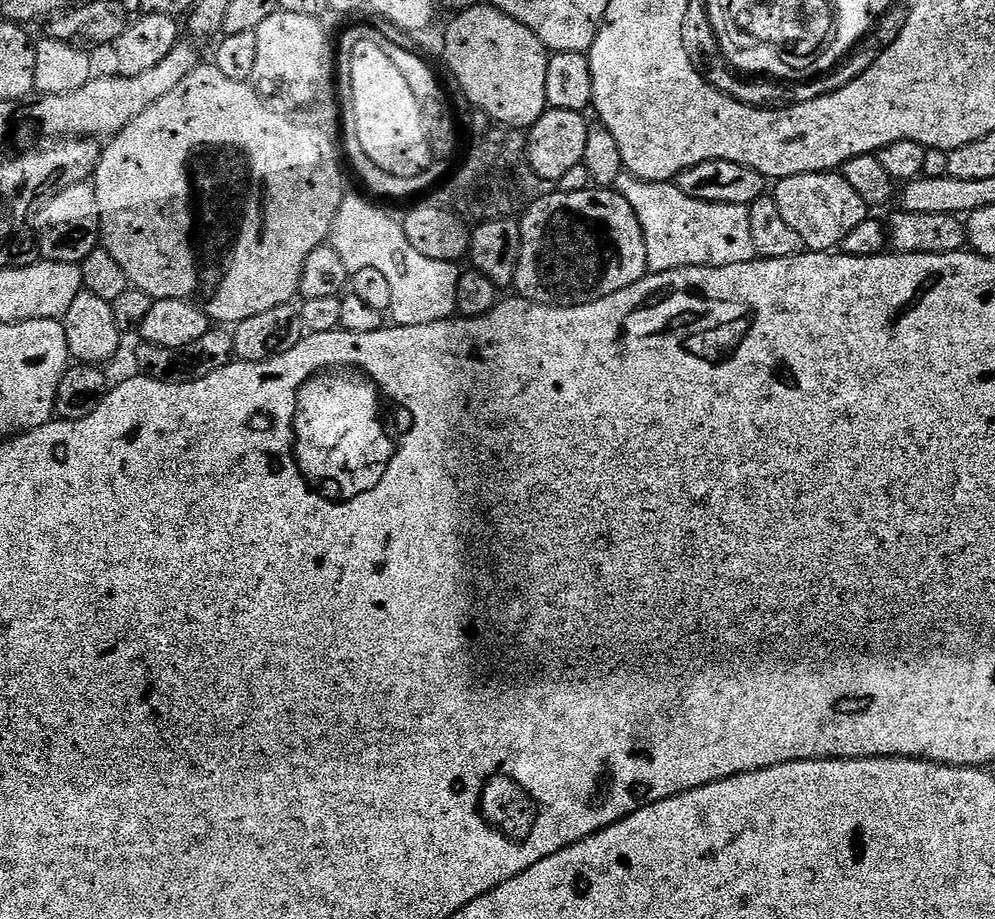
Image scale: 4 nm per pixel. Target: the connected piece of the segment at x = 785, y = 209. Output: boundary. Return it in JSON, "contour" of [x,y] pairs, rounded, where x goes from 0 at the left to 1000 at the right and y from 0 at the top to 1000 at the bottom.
{"contour":[[[843,186],[811,187],[779,197],[778,217],[782,233],[806,259],[809,271],[814,274],[835,274],[873,238],[874,226],[862,211],[862,207]]]}

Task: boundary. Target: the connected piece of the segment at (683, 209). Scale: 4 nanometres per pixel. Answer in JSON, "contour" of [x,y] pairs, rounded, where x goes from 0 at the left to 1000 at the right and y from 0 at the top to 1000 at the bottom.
{"contour":[[[630,189],[619,195],[617,205],[633,220],[645,246],[652,297],[694,289],[721,292],[761,282],[751,222],[710,220],[693,215],[678,198],[643,196]]]}

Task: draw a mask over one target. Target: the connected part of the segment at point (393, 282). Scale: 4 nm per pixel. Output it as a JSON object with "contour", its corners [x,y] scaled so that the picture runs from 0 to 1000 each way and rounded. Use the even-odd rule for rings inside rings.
{"contour":[[[362,218],[354,226],[354,245],[339,243],[332,258],[333,269],[344,281],[351,297],[376,289],[392,310],[392,348],[398,355],[428,355],[459,343],[458,321],[463,293],[453,283],[428,281],[412,268],[405,243],[382,226]]]}

